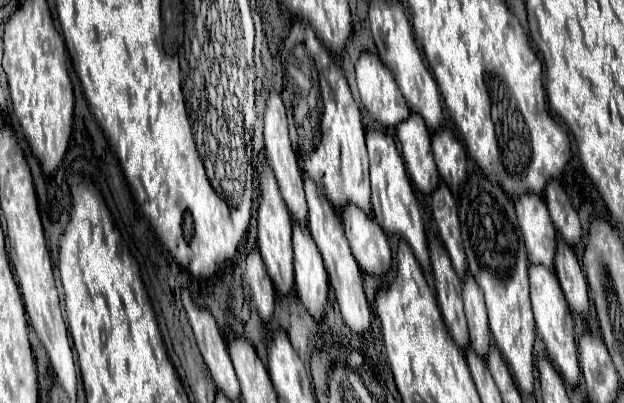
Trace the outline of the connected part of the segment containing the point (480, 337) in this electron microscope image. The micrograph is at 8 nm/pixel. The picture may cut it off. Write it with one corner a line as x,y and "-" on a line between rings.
471,274
463,280
463,302
465,302
465,314
469,324
469,336
471,336
471,348
479,356
487,356
487,348
491,346
491,332
487,324
487,310
485,310
485,298

